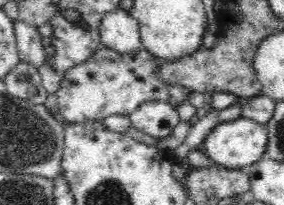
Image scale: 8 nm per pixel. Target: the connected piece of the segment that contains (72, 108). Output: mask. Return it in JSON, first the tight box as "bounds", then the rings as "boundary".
{"bounds":[56,48,188,124],"boundary":[[[100,48],[96,54],[92,54],[86,62],[76,64],[72,70],[66,70],[62,76],[62,86],[56,92],[58,94],[58,112],[70,120],[70,124],[76,122],[94,122],[98,118],[106,120],[110,116],[122,114],[130,116],[142,102],[152,100],[164,100],[172,106],[178,106],[182,100],[188,100],[188,88],[182,86],[166,86],[162,80],[158,80],[154,56],[150,56],[146,50],[140,50],[132,58],[122,58],[116,52],[110,52],[106,48]]]}

